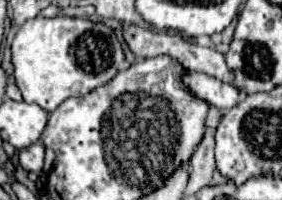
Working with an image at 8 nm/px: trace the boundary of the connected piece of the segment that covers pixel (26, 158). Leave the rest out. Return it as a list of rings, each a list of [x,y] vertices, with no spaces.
[[[40,142],[22,148],[18,152],[18,162],[26,172],[42,172],[42,164],[44,164],[44,146]]]

